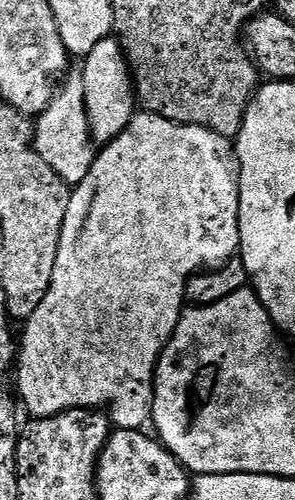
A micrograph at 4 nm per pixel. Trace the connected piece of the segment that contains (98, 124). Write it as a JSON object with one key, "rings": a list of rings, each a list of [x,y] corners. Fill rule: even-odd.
{"rings":[[[111,36],[100,40],[100,44],[92,48],[92,52],[84,55],[83,62],[86,63],[80,67],[80,73],[84,80],[84,104],[90,136],[95,143],[108,144],[119,138],[134,119],[136,113],[134,79],[126,62],[126,53],[123,52],[117,37]]]}

